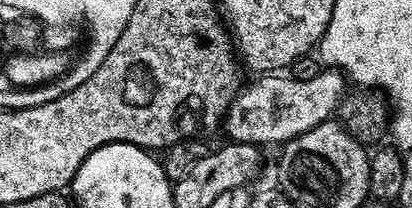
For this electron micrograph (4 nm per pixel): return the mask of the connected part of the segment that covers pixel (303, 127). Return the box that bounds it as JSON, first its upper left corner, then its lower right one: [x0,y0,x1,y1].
[222,68,345,148]

